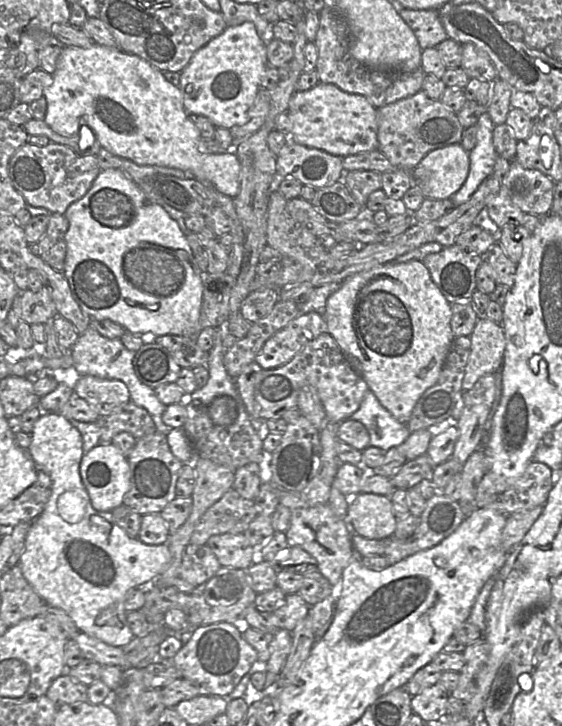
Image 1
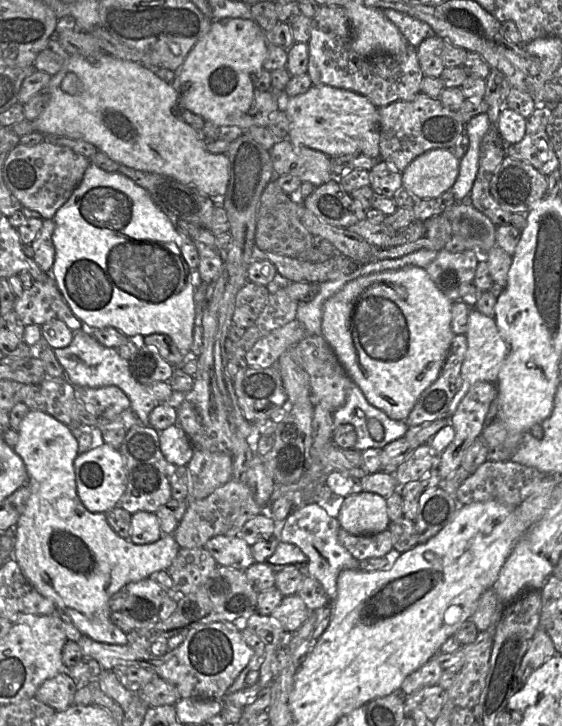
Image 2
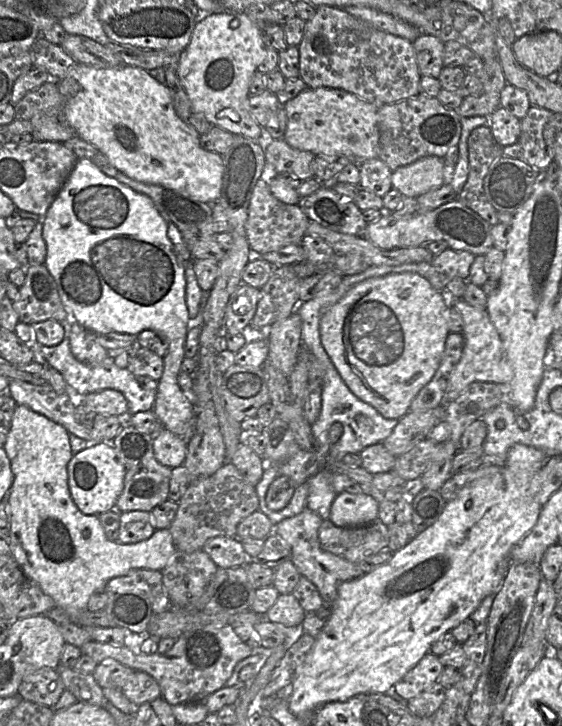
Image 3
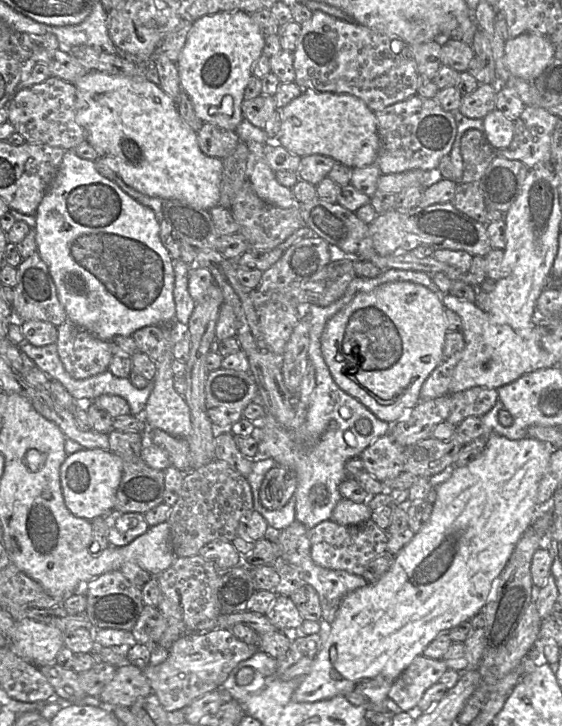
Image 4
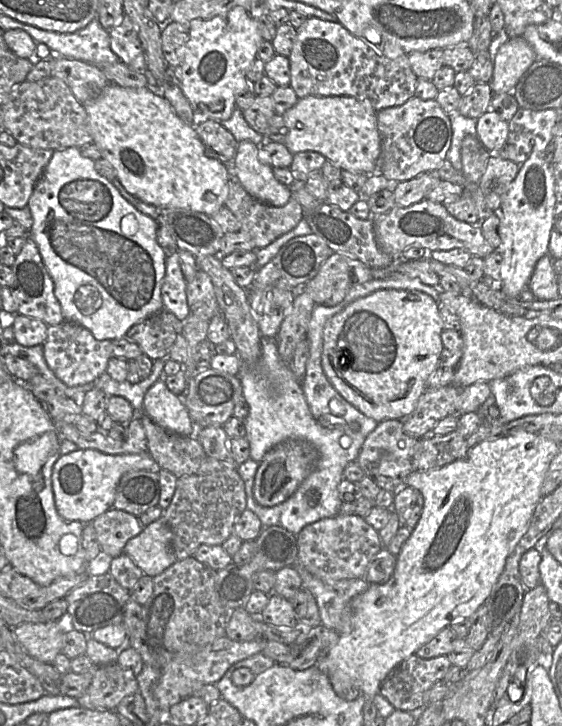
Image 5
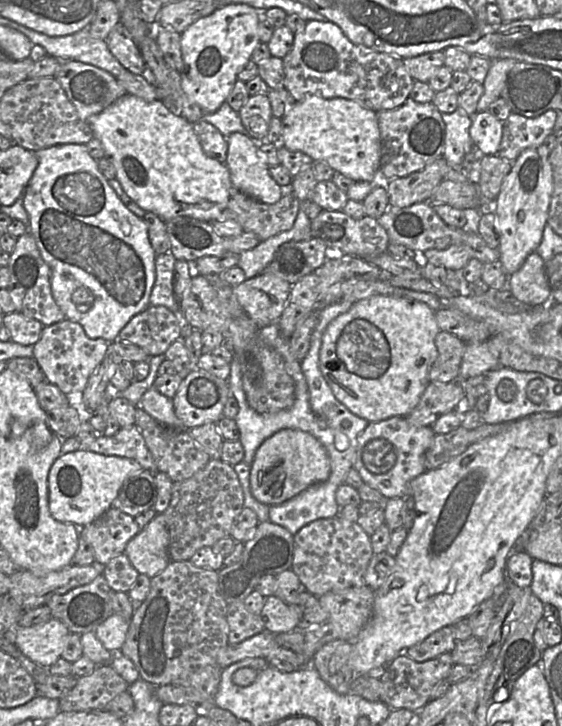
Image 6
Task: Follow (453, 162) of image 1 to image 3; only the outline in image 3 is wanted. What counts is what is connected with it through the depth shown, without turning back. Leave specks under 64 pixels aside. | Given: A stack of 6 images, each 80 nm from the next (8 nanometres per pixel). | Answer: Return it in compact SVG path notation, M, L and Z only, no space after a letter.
M436 156L418 159L393 171L391 182L405 197L417 198L445 183L444 160Z

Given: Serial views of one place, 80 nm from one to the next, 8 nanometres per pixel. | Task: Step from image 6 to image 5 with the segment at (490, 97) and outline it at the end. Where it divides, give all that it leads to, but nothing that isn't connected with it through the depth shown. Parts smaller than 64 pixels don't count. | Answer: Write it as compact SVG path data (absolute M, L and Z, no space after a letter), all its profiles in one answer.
M522 36L501 43L493 57L493 75L489 83L493 94L512 92L520 77L537 59Z

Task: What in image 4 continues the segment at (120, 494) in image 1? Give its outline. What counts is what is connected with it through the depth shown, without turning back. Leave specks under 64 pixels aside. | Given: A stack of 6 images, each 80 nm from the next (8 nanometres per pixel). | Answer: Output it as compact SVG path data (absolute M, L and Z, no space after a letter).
M84 449L68 455L60 469L64 501L70 512L92 521L115 509L116 496L123 475L122 459L110 450Z

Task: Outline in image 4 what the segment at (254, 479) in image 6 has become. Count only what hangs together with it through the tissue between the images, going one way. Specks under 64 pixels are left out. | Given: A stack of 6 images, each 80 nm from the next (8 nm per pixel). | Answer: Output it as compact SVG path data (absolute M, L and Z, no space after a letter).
M282 465L270 469L260 487L261 504L268 510L282 508L293 498L297 488L296 473Z

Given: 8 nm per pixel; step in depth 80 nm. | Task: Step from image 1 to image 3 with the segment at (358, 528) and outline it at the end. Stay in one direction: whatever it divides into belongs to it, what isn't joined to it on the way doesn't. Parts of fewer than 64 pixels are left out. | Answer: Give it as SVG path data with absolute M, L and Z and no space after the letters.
M361 492L340 493L332 503L328 520L339 527L358 527L378 521L377 496Z

